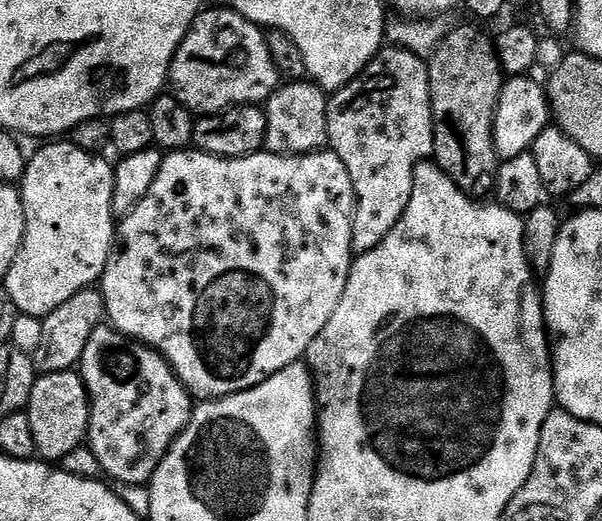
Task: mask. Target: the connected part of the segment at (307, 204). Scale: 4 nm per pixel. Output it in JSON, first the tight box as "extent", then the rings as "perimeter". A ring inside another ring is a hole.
{"extent":[101,47,435,402],"perimeter":[[[384,47],[367,63],[367,69],[357,79],[350,80],[328,99],[327,142],[330,150],[310,152],[304,156],[278,156],[260,150],[249,156],[230,157],[184,150],[166,153],[160,164],[160,149],[152,146],[141,150],[141,154],[122,157],[118,161],[120,164],[114,165],[111,212],[116,218],[122,219],[118,221],[115,240],[111,244],[111,253],[101,277],[106,319],[110,327],[127,337],[128,341],[145,344],[165,357],[167,365],[175,372],[175,377],[192,397],[206,402],[218,400],[220,396],[232,396],[255,388],[291,364],[300,363],[306,357],[313,338],[317,338],[317,334],[325,330],[325,322],[333,318],[333,310],[337,310],[341,294],[345,294],[345,282],[349,282],[353,253],[355,256],[364,256],[369,254],[369,250],[377,250],[377,246],[385,242],[389,230],[401,222],[405,206],[409,206],[409,198],[413,198],[413,170],[419,164],[430,161],[435,150],[435,127],[425,60],[404,48]],[[134,204],[135,209],[123,220],[127,208]]]}

